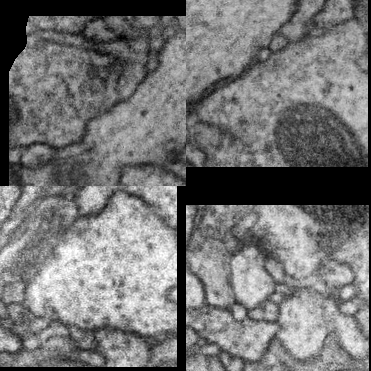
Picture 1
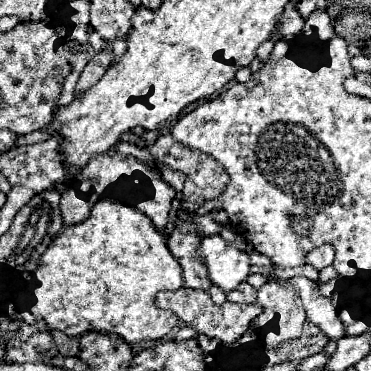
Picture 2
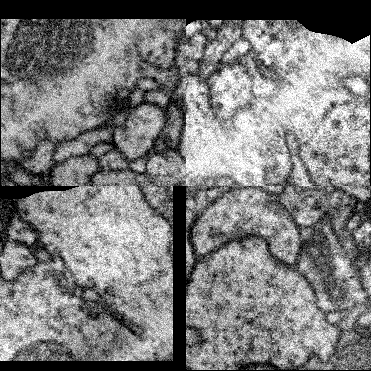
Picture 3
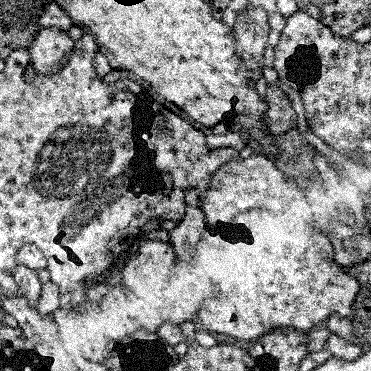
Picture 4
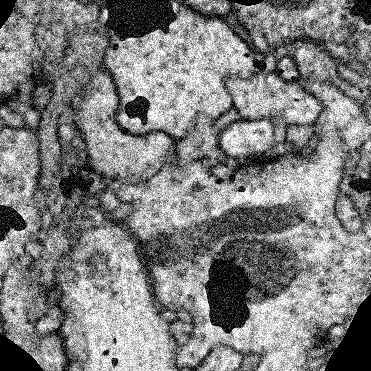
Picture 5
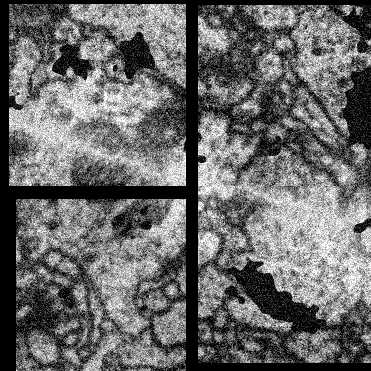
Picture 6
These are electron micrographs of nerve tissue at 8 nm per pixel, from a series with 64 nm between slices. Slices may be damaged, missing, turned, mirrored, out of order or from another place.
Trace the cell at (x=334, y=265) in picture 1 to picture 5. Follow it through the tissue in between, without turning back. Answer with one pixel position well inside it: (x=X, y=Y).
(x=351, y=219)

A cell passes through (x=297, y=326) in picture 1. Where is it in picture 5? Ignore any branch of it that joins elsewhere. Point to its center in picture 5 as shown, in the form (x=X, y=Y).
(x=341, y=112)

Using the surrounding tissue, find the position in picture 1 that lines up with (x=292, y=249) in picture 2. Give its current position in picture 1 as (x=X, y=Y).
(x=313, y=266)

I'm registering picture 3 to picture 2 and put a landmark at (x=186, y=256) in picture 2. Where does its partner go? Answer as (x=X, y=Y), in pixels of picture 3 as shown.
(x=172, y=125)

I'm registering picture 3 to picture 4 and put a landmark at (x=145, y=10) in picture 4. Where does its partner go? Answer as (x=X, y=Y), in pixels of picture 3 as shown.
(x=114, y=229)

